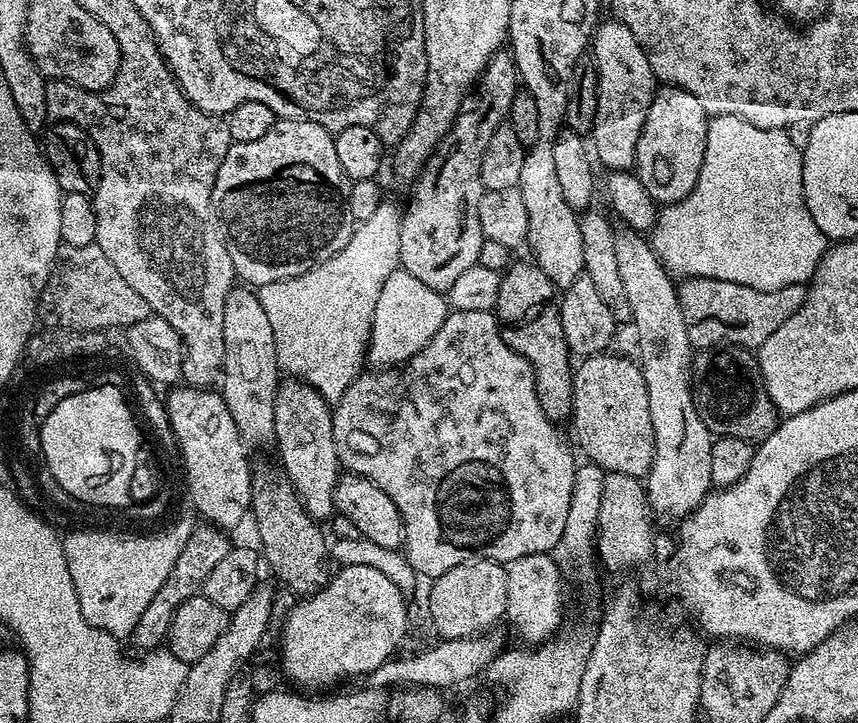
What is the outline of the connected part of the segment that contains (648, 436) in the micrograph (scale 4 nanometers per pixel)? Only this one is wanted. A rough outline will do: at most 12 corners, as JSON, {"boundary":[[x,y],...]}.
{"boundary":[[585,356],[570,425],[608,474],[647,477],[654,426],[635,359]]}

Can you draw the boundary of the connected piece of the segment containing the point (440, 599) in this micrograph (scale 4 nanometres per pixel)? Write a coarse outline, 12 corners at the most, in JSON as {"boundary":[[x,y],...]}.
{"boundary":[[496,560],[435,577],[428,616],[440,640],[478,636],[508,606]]}

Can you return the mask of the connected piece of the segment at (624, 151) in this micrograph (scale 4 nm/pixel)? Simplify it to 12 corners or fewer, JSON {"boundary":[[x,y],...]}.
{"boundary":[[620,20],[597,23],[590,148],[628,170],[658,81]]}

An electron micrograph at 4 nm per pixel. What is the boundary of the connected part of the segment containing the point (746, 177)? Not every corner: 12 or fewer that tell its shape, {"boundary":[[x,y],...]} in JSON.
{"boundary":[[709,119],[694,190],[661,207],[673,277],[763,292],[830,244],[783,128]]}

